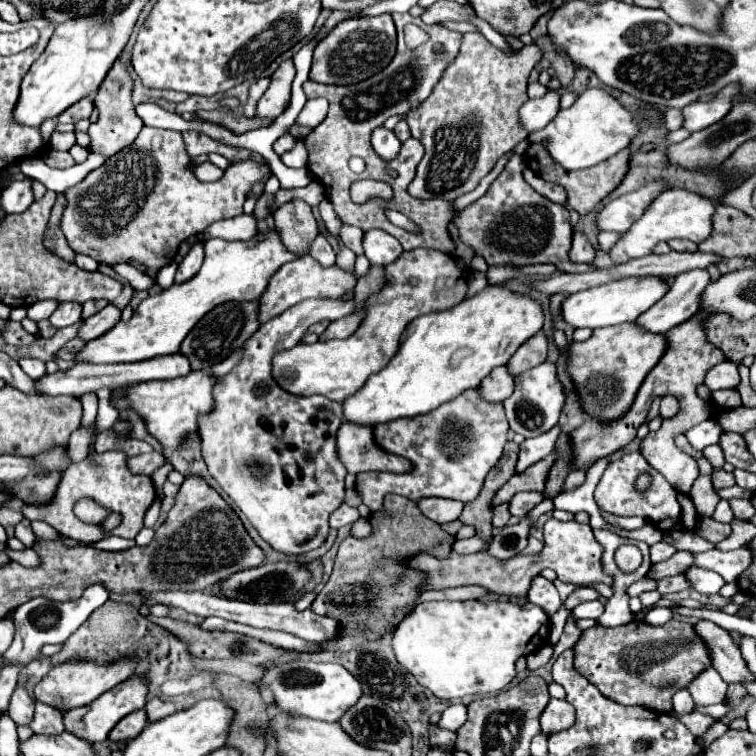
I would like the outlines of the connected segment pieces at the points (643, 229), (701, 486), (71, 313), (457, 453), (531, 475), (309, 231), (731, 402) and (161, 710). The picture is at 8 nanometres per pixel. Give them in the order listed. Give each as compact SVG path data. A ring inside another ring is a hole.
M667 190L661 192L643 216L613 244L609 256L615 264L625 264L633 258L649 254L659 242L669 242L673 238L689 238L695 242L705 240L711 234L711 214L715 206L709 200L703 200L699 194L687 190Z
M705 457L697 460L699 466L699 476L694 482L689 495L696 508L697 513L701 517L711 517L720 500L720 497L715 493L711 475L712 466Z
M61 302L59 310L55 310L49 318L49 322L55 328L65 328L71 324L77 324L81 320L81 304L77 302Z
M467 390L465 394L461 394L461 398L441 404L437 410L421 414L421 418L375 426L373 436L377 446L381 446L385 452L407 458L413 464L413 470L405 474L361 472L357 474L355 490L371 512L383 508L383 498L387 494L399 494L413 502L429 496L469 502L479 494L487 472L501 458L503 446L507 442L507 430L509 424L503 412L503 404L483 402L477 390ZM451 424L453 430L449 430ZM459 424L463 424L463 444L453 444L451 434L459 432Z
M549 454L549 456L543 458L541 462L529 466L523 474L517 474L517 476L509 478L509 480L495 492L495 496L493 496L493 500L491 500L491 506L509 502L517 492L523 492L523 490L543 492L543 488L545 488L545 476L547 476L553 460L555 460L555 454Z
M293 200L279 206L273 218L283 246L299 256L309 254L309 244L319 234L317 220L313 218L311 208L301 200Z
M736 389L713 391L711 401L714 405L724 408L742 405L741 396Z
M149 698L145 704L145 712L147 712L147 720L149 722L157 722L161 718L167 718L171 714L177 712L177 706L171 702L163 702L159 698Z

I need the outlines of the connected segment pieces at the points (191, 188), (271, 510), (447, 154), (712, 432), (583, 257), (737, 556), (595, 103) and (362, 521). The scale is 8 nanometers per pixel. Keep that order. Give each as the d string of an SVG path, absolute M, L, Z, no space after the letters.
M145 126L133 144L125 146L125 150L111 156L83 182L65 190L67 208L61 218L61 230L75 252L83 252L95 258L97 262L105 262L107 266L133 258L149 266L147 274L155 276L159 268L163 268L175 258L177 248L185 238L203 234L217 220L243 214L243 202L247 200L251 188L269 174L271 170L267 164L257 160L241 160L229 164L221 180L201 182L195 178L191 170L187 170L187 152L181 132Z
M319 298L299 302L285 314L269 320L267 324L261 324L259 330L243 344L245 354L239 364L215 386L213 394L217 410L199 422L201 452L209 474L251 520L261 538L285 554L299 556L319 548L329 534L329 516L343 504L343 480L347 470L335 452L335 434L343 422L343 412L341 404L325 396L303 398L281 390L271 376L271 358L281 350L293 348L305 336L311 324L319 320L339 320L361 310L363 306L357 306L353 298Z
M479 32L463 34L457 58L445 68L429 98L407 114L411 136L425 146L425 156L419 162L415 180L409 184L409 194L415 198L455 200L457 196L477 188L477 184L495 168L497 160L511 152L517 142L527 138L527 134L519 130L521 126L517 126L517 110L523 102L529 100L527 80L539 58L541 50L535 44L523 46L513 54L505 54L501 48L487 42L487 38Z
M705 420L697 426L693 426L689 432L687 432L687 440L689 444L695 448L695 450L703 450L711 444L717 444L719 442L719 436L721 436L721 426L715 422L715 420Z
M575 232L573 234L573 246L571 246L571 252L569 252L569 258L573 260L573 262L593 262L593 258L595 258L595 248L589 244L589 240L583 236L583 234L579 234L579 232Z
M741 547L731 552L719 552L719 550L707 550L695 556L695 566L705 566L717 574L723 576L725 582L735 582L743 570L747 570L751 564L751 550Z
M589 88L575 100L571 108L559 110L559 114L543 130L539 130L539 134L531 134L529 140L545 146L545 150L557 164L561 164L567 172L573 172L591 168L611 158L619 150L627 148L635 134L637 122L633 120L633 114L605 90Z
M359 518L353 528L351 528L351 536L357 536L357 538L367 538L371 534L371 522L367 518Z

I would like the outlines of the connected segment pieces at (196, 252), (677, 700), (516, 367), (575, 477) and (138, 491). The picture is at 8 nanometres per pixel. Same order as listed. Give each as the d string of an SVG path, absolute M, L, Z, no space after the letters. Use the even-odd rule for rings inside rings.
M197 244L193 246L193 250L181 260L179 268L177 268L177 274L175 274L175 284L183 284L187 280L191 280L199 268L203 264L203 244Z
M687 688L675 692L675 696L673 696L673 710L679 712L679 714L687 714L687 712L693 710L693 698L691 698Z
M537 332L533 338L529 338L529 342L525 342L525 346L521 346L521 350L517 350L513 354L513 358L507 362L509 374L517 376L533 366L543 364L543 354L547 356L547 338L543 332Z
M573 470L573 472L569 472L569 476L563 484L563 492L571 492L571 490L579 488L583 482L585 482L585 472L583 470Z
M105 452L105 454L95 454L95 458L99 458L97 466L91 466L89 460L83 460L79 464L71 464L63 472L63 478L61 478L59 490L55 494L55 500L47 506L23 506L25 518L43 520L43 522L51 524L53 528L57 528L61 534L71 536L75 540L83 540L83 542L95 542L95 540L109 538L109 536L135 538L137 532L143 528L145 512L149 510L149 506L157 498L153 480L149 476L131 474L129 468L127 468L127 454ZM81 498L91 498L99 506L103 506L105 510L121 514L121 524L117 528L113 528L111 532L107 532L103 528L103 524L85 524L85 522L81 522L73 512L73 504L79 502Z

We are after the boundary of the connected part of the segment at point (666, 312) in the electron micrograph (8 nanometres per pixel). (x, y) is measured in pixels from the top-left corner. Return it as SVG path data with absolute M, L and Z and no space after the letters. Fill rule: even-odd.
M689 270L675 276L669 292L643 312L635 324L653 334L665 334L673 326L689 320L699 310L699 296L709 284L707 270Z

